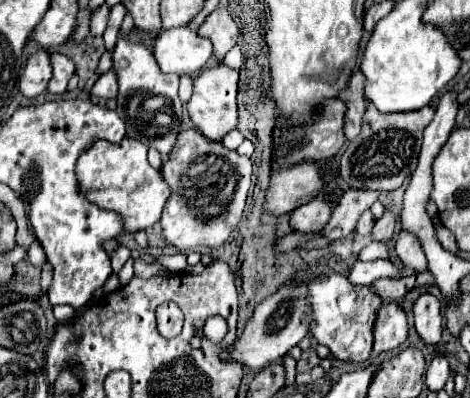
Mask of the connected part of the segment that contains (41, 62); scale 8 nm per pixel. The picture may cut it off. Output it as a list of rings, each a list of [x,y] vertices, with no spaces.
[[[40,49],[38,53],[30,55],[26,61],[24,73],[20,77],[20,93],[28,99],[38,97],[40,93],[46,91],[46,85],[50,79],[52,79],[50,57],[44,49]]]

